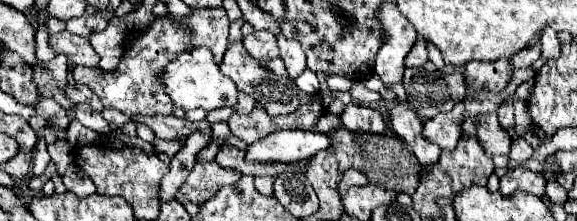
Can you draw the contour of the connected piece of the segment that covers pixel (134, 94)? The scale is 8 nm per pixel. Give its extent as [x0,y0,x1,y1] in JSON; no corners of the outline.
[73,17,189,117]

